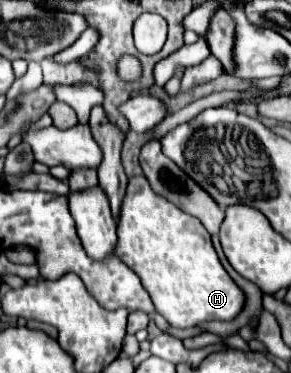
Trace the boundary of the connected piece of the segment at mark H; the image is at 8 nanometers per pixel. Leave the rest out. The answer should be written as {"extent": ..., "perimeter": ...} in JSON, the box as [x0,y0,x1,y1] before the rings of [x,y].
{"extent":[115,176,245,328],"perimeter":[[[135,176],[129,180],[127,194],[121,206],[119,224],[117,224],[117,248],[115,256],[119,256],[139,278],[143,288],[149,292],[155,310],[173,326],[173,328],[191,328],[203,322],[231,322],[245,308],[245,292],[231,280],[231,276],[221,266],[217,252],[213,248],[209,232],[203,224],[189,216],[187,212],[175,208],[163,196],[157,196],[145,176]]]}

